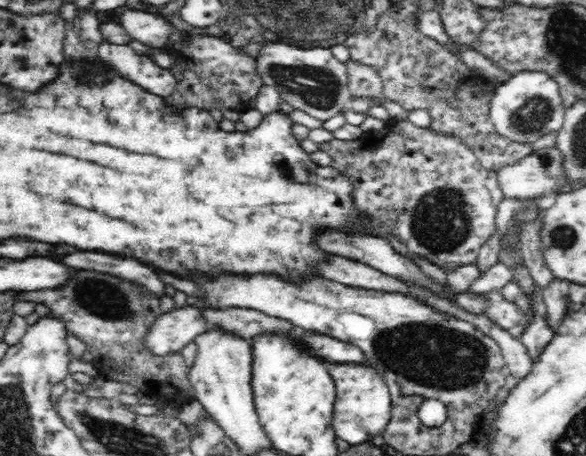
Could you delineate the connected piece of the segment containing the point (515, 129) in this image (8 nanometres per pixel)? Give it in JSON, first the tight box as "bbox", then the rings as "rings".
{"bbox":[491,70,564,142],"rings":[[[525,70],[497,86],[491,105],[491,118],[497,130],[517,142],[535,142],[549,132],[557,132],[564,124],[564,100],[559,83],[544,70]]]}

